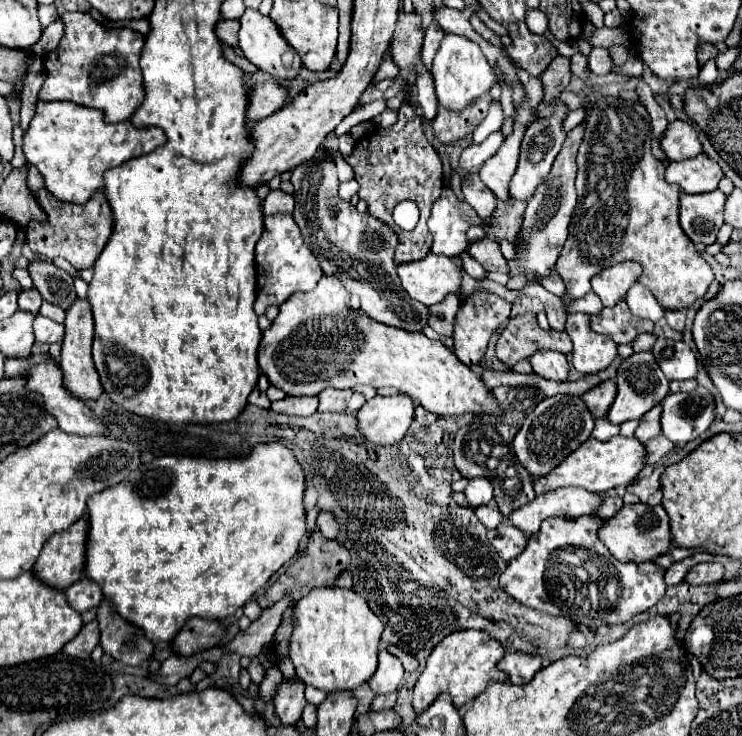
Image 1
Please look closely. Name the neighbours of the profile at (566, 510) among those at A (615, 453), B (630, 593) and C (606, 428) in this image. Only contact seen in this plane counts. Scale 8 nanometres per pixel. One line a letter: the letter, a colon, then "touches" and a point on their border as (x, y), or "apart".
A: touches (573, 486)
B: touches (560, 517)
C: apart

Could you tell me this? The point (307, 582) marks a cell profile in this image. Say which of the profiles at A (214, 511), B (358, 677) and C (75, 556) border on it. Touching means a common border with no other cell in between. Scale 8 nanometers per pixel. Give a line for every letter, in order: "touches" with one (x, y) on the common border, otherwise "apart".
A: touches (290, 562)
B: touches (312, 590)
C: apart

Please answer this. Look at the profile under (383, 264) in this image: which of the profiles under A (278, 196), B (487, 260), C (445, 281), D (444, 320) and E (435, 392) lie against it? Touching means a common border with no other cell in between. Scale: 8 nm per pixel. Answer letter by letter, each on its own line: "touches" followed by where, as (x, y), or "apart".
A: touches (294, 203)
B: apart
C: touches (404, 291)
D: touches (430, 316)
E: touches (387, 324)

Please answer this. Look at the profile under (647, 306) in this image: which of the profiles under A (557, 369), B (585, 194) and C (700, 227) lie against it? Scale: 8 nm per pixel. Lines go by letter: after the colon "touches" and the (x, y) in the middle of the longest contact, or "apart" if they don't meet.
A: apart
B: touches (652, 294)
C: apart

